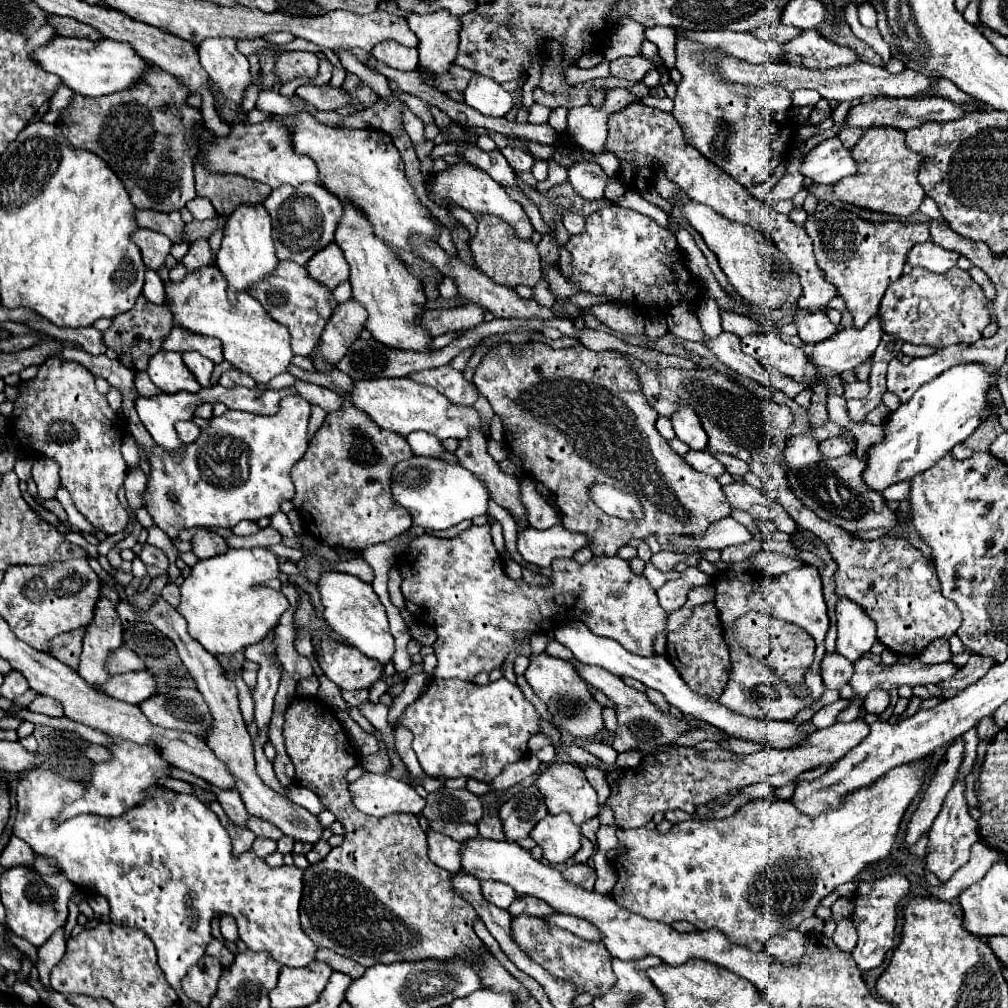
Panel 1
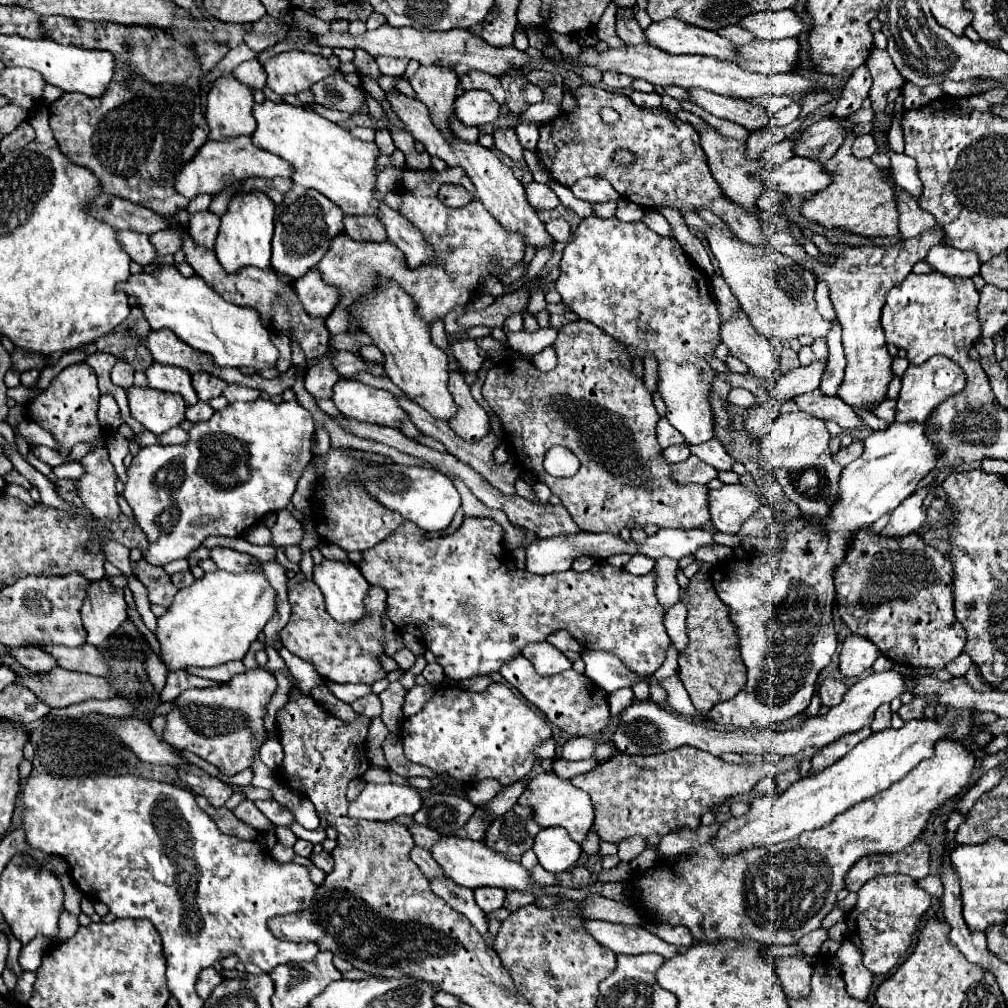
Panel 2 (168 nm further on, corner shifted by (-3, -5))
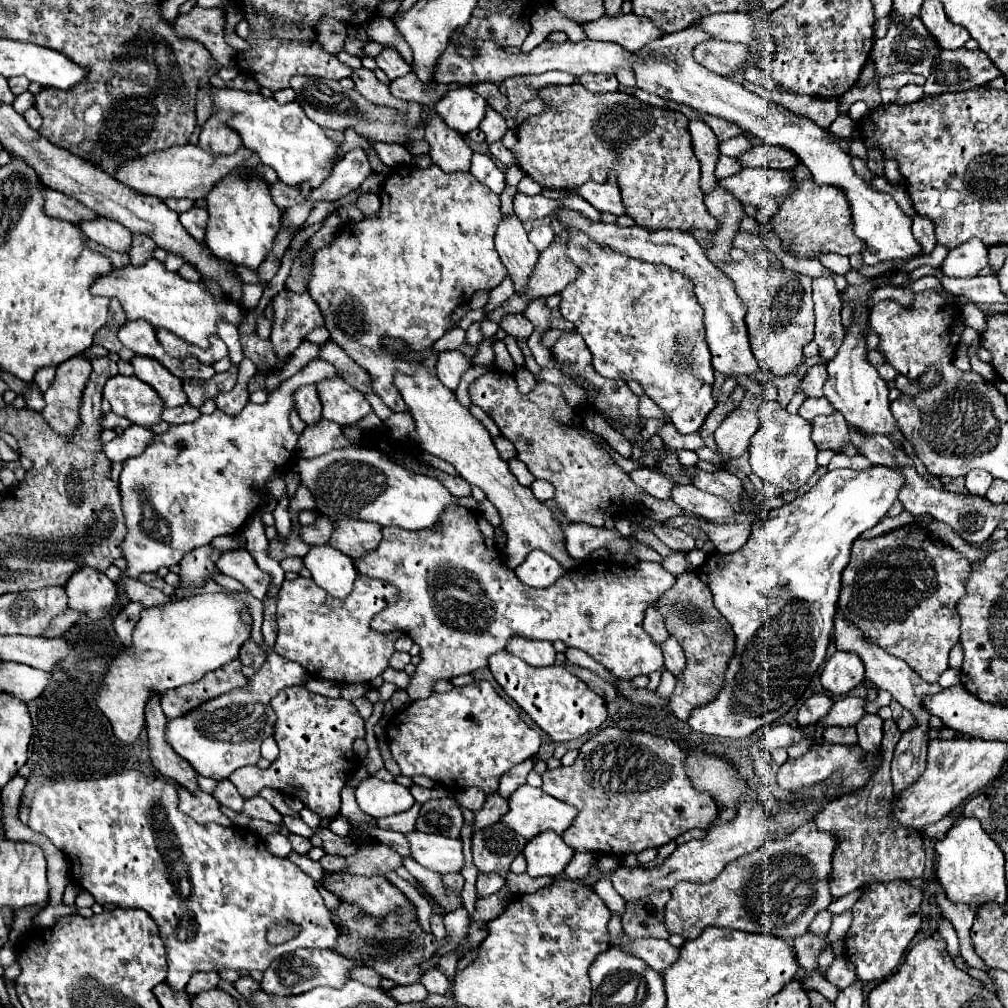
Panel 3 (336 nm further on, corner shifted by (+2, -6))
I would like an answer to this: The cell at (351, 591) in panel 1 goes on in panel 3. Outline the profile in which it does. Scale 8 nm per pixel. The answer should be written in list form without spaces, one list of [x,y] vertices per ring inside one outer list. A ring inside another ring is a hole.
[[[311,546],[307,556],[303,558],[305,568],[311,572],[317,586],[327,590],[333,598],[343,600],[351,590],[357,578],[357,570],[353,560],[343,552],[325,546]]]

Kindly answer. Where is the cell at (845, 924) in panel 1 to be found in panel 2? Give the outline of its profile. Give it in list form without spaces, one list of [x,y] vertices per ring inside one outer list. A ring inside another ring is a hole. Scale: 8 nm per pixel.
[[[842,941],[838,951],[834,953],[834,957],[840,961],[842,965],[842,977],[846,981],[846,989],[852,997],[864,999],[868,997],[870,985],[872,985],[872,973],[864,967],[862,963],[862,953],[860,949],[852,943],[852,941]]]

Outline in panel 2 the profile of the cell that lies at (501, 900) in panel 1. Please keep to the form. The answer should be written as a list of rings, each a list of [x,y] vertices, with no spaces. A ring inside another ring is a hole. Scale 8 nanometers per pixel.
[[[478,887],[474,891],[474,897],[484,913],[494,913],[494,911],[502,909],[502,905],[506,901],[506,891],[500,891],[498,887]]]

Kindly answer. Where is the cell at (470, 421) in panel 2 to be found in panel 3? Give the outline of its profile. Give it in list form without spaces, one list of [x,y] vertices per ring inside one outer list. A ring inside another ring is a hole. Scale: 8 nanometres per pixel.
[[[447,350],[439,354],[437,360],[437,378],[449,388],[449,390],[457,390],[459,378],[465,370],[471,368],[471,362],[457,350]]]

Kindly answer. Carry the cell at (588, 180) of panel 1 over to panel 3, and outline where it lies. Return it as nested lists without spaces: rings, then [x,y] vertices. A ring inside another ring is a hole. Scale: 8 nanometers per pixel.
[[[587,182],[579,188],[575,188],[579,196],[583,196],[593,208],[597,208],[599,212],[611,212],[615,216],[625,214],[623,202],[621,202],[621,194],[617,184],[605,182],[605,184],[597,184],[597,182]]]

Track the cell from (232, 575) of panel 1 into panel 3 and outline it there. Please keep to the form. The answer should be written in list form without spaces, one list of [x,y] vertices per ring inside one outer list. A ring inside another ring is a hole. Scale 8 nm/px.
[[[197,594],[189,600],[173,600],[163,608],[145,608],[141,618],[133,630],[133,640],[129,646],[123,646],[109,668],[103,674],[103,686],[99,688],[95,702],[97,708],[107,716],[111,722],[113,734],[123,744],[133,744],[141,730],[145,728],[145,704],[151,698],[151,692],[163,694],[171,688],[179,688],[183,684],[201,680],[207,672],[229,664],[239,656],[241,644],[249,638],[249,628],[241,622],[241,610],[247,610],[247,604],[231,594]]]

